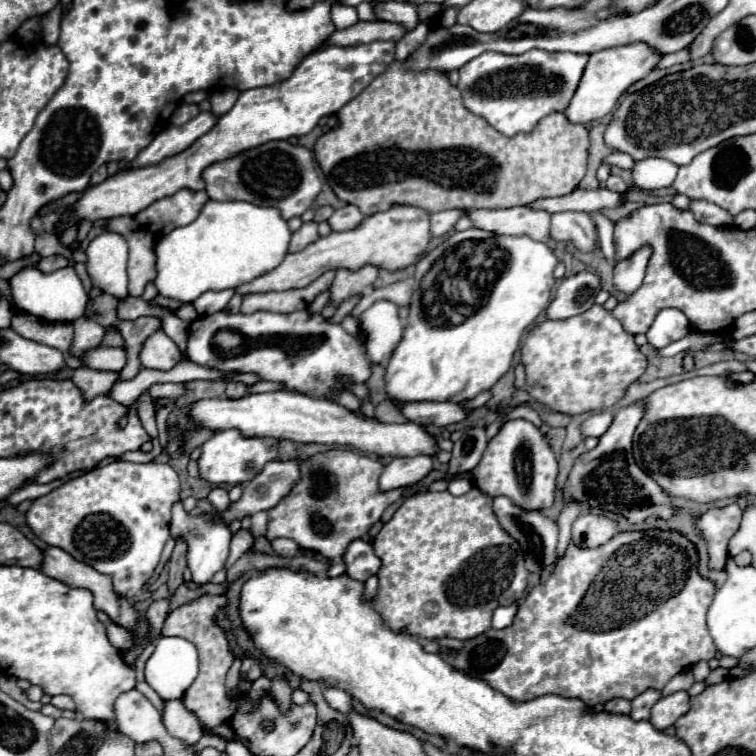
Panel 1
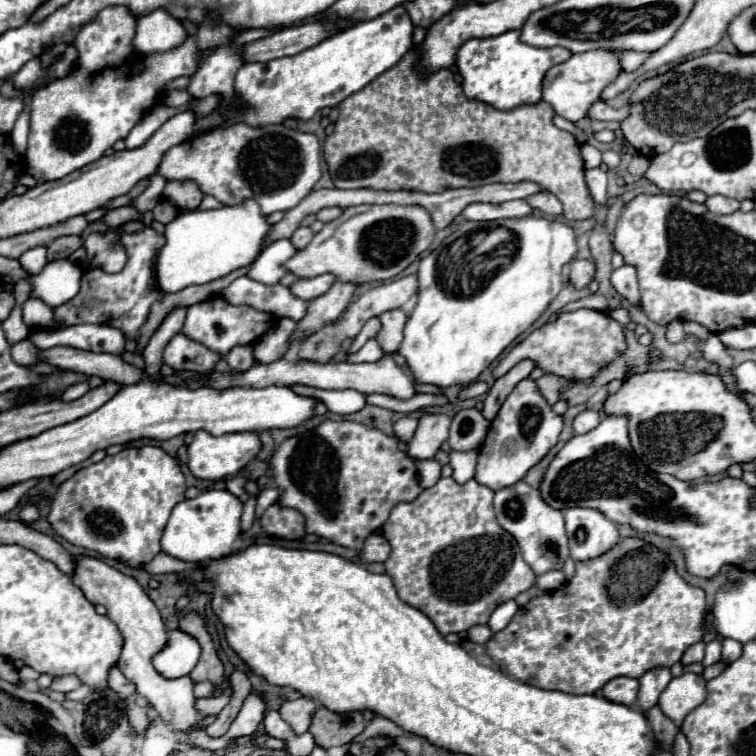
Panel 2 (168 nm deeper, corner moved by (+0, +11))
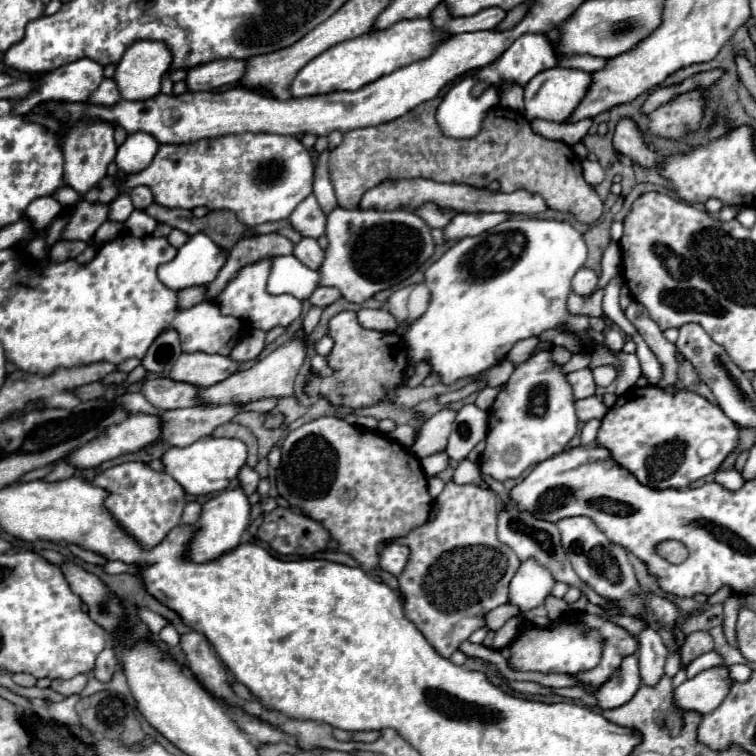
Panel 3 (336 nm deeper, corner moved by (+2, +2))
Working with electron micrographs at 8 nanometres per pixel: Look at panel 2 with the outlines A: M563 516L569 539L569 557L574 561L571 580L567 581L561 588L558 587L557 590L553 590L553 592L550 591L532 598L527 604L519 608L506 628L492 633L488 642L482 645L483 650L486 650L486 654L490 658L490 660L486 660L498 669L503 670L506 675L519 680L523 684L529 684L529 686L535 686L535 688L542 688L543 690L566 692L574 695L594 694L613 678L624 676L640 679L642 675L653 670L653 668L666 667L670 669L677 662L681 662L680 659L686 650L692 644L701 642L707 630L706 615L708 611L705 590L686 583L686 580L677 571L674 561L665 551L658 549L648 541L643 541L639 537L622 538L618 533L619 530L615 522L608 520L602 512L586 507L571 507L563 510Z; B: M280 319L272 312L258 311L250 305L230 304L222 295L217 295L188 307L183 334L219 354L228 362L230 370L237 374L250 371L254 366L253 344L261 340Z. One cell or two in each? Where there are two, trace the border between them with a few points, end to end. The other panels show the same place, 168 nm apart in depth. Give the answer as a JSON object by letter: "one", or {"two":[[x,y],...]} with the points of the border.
{"A":{"two":[[621,537],[599,555],[574,562]]},"B":{"two":[[252,345],[237,346],[225,358]]}}

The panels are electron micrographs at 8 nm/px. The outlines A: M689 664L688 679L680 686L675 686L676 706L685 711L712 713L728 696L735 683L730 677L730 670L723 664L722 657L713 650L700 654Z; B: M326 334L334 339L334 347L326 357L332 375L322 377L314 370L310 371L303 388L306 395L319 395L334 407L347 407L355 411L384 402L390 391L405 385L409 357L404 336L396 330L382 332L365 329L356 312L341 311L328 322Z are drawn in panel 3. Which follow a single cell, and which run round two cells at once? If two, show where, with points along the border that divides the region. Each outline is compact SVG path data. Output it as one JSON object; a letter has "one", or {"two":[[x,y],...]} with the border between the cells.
{"A":{"two":[[723,664],[712,665],[698,672],[693,677],[688,678]]},"B":"one"}

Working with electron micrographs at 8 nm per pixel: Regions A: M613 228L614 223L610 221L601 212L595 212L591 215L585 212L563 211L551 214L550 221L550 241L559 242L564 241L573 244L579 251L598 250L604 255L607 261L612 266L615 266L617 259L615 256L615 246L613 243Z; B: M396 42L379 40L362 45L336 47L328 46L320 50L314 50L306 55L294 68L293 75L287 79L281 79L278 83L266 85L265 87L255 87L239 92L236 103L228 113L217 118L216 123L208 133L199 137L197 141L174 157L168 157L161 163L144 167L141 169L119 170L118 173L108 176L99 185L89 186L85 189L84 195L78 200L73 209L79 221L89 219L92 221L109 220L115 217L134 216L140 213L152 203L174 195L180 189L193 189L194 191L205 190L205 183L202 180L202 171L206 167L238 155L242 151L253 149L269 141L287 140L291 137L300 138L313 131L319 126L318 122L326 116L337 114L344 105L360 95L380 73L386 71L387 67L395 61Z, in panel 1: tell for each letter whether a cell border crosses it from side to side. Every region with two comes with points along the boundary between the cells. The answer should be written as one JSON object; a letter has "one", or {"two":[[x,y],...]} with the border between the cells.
{"A":{"two":[[592,215],[590,218],[596,227],[597,247]]},"B":"one"}

